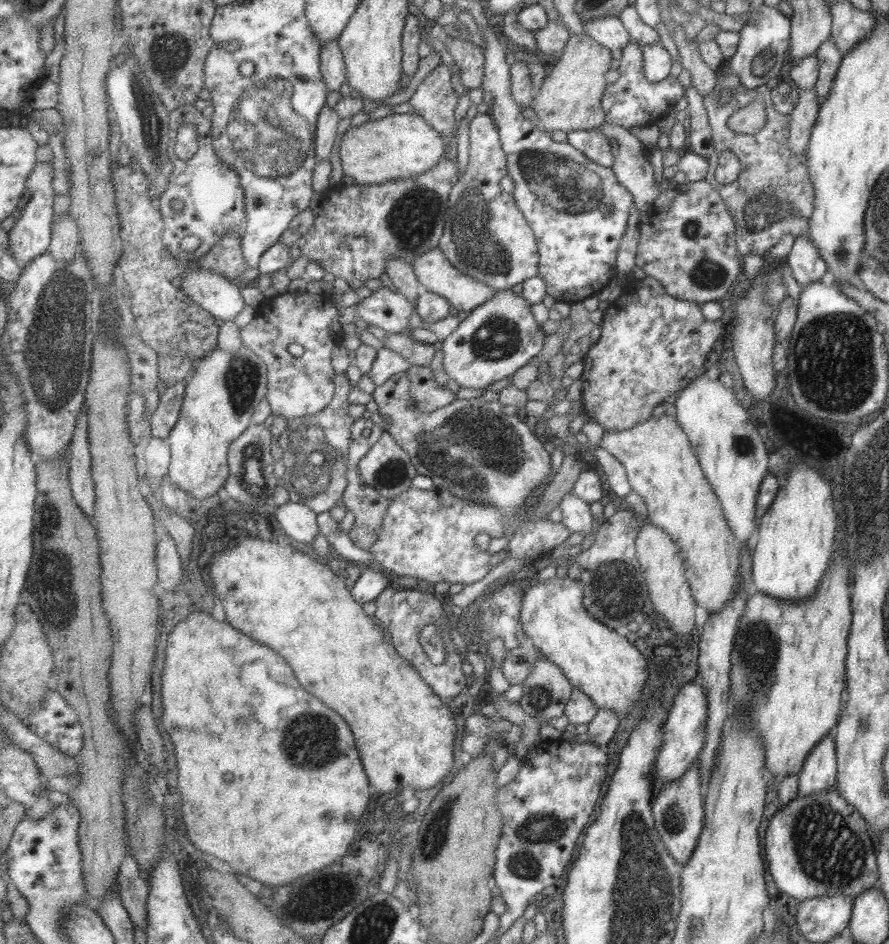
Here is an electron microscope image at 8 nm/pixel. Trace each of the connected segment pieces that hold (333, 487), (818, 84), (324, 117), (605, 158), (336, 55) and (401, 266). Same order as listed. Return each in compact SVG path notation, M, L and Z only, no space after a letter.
M344 374L333 376L334 394L328 407L320 413L287 419L277 443L284 456L282 480L288 492L288 500L304 504L315 514L327 512L337 504L344 493L345 459L348 453L349 435L354 419L347 414L347 395L351 386Z
M829 35L814 52L818 62L818 75L814 84L817 91L818 106L820 102L827 96L833 77L835 76L837 67L839 66L842 54L836 47L835 41Z
M324 105L316 118L316 130L314 131L312 153L317 161L328 159L331 146L337 138L337 122L339 115L329 106Z
M596 127L591 130L571 130L567 132L567 142L584 154L591 162L599 166L610 167L614 161L614 154L607 141L602 127Z
M338 38L331 39L320 47L320 73L329 91L343 92L345 90L345 65Z
M389 259L384 264L384 273L387 274L396 290L406 296L413 306L415 306L416 298L427 291L420 282L417 282L411 264L405 261Z

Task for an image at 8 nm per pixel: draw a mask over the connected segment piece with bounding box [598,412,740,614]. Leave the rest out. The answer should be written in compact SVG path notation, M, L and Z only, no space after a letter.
M664 412L659 417L649 417L643 422L638 422L631 428L603 434L598 445L612 454L623 466L631 490L646 504L648 510L646 519L662 528L667 536L674 540L674 545L683 561L684 575L695 604L705 609L708 614L723 610L724 604L732 601L738 591L740 542L730 530L720 502L712 486L705 480L697 457L690 447L689 439L677 424L674 415L667 415Z

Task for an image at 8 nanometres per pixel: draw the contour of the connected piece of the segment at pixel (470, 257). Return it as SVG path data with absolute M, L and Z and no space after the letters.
M477 113L468 124L470 142L468 163L449 191L448 208L444 214L444 225L438 247L457 270L495 291L500 291L538 274L538 248L531 227L514 203L514 198L499 189L499 180L507 175L507 167L506 156L501 148L494 120L486 113Z

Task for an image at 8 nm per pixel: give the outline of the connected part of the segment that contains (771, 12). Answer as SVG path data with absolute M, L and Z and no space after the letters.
M764 3L748 14L748 21L739 30L739 42L735 54L725 64L730 73L739 77L741 86L755 88L765 84L769 78L778 78L778 72L785 60L790 56L790 19L785 17L776 8Z

